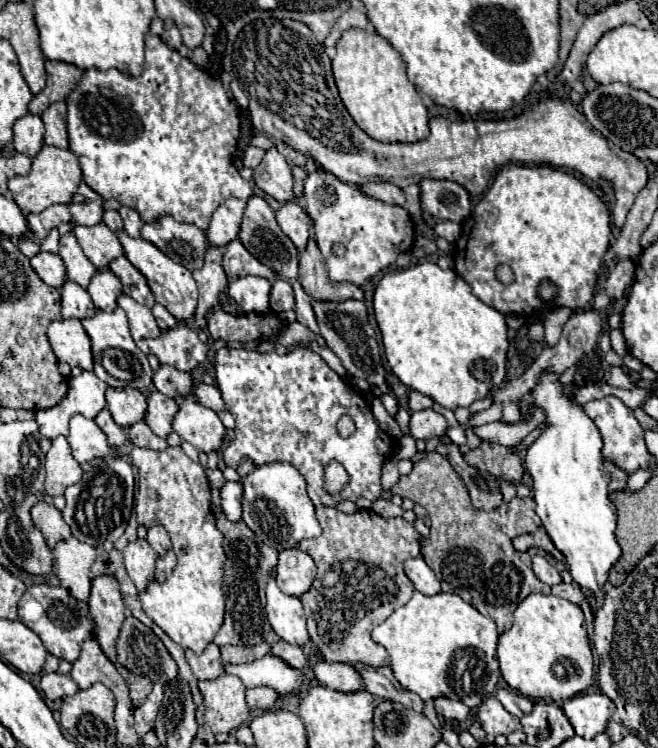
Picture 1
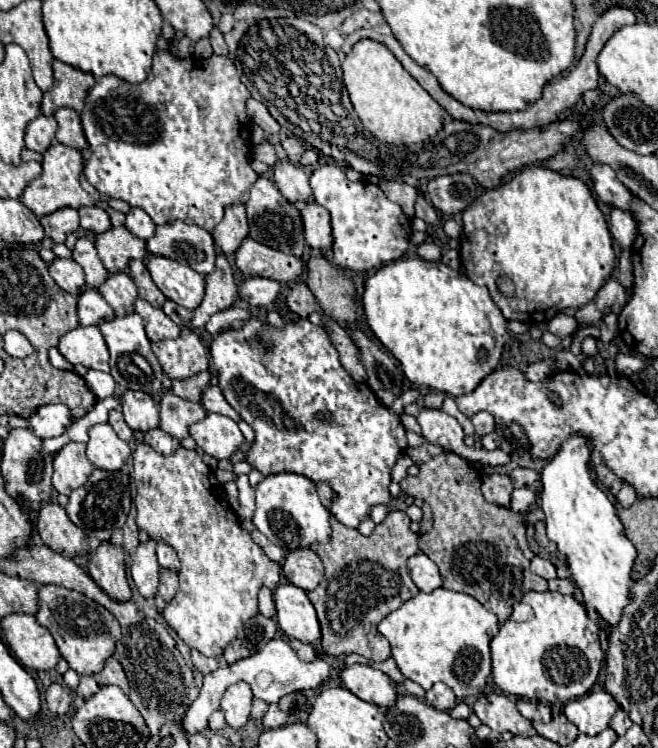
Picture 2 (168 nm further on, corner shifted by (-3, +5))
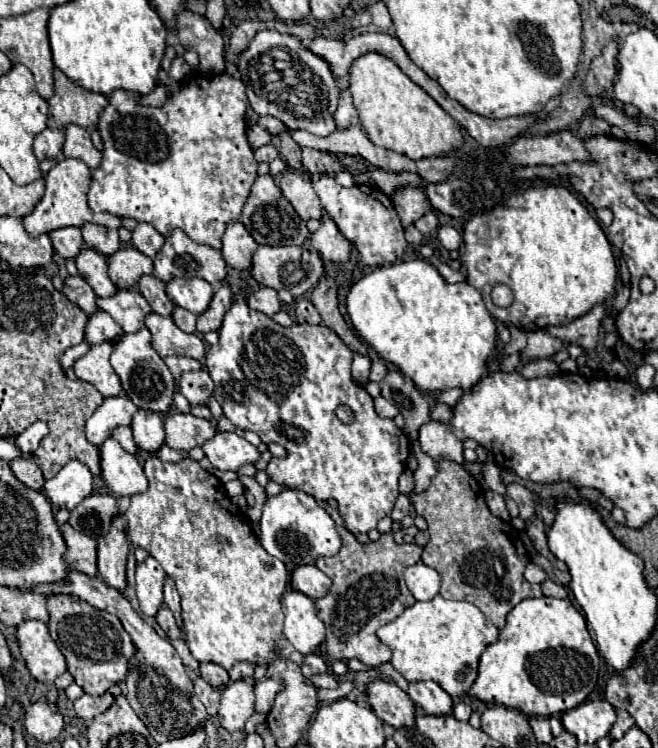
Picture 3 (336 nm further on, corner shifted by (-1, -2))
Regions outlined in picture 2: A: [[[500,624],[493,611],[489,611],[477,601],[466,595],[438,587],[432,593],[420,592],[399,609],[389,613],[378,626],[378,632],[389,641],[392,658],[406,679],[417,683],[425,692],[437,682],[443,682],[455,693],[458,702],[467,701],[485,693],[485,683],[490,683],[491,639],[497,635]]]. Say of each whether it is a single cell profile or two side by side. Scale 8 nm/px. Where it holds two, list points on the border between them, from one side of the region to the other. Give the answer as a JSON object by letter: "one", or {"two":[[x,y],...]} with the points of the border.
{"A":"one"}

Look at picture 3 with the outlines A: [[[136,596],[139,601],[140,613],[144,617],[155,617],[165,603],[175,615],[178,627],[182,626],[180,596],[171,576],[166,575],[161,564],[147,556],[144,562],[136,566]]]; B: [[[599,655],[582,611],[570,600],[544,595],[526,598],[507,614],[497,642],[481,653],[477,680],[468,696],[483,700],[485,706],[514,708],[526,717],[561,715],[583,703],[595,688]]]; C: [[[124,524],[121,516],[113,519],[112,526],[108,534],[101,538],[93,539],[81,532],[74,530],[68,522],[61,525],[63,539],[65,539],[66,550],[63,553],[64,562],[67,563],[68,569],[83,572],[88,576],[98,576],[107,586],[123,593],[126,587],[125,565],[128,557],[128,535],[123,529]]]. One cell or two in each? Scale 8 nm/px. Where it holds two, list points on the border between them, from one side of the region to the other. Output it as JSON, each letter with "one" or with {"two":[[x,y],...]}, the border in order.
{"A":{"two":[[165,574],[163,581],[164,602]]},"B":"one","C":{"two":[[97,540],[95,547],[97,575]]}}

